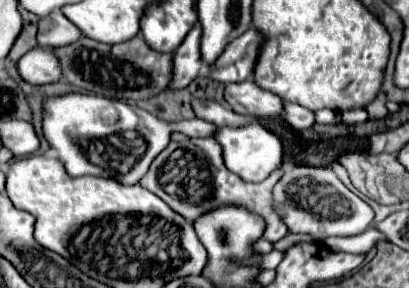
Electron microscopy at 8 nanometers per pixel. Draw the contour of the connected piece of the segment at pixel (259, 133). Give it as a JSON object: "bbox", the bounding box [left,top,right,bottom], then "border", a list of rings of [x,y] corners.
{"bbox":[215,122,283,182],"border":[[[253,122],[253,124],[245,126],[245,128],[221,128],[221,130],[217,130],[215,138],[223,146],[225,166],[231,172],[239,174],[245,182],[263,182],[283,162],[283,142],[279,140],[277,134],[265,130],[257,122]]]}

